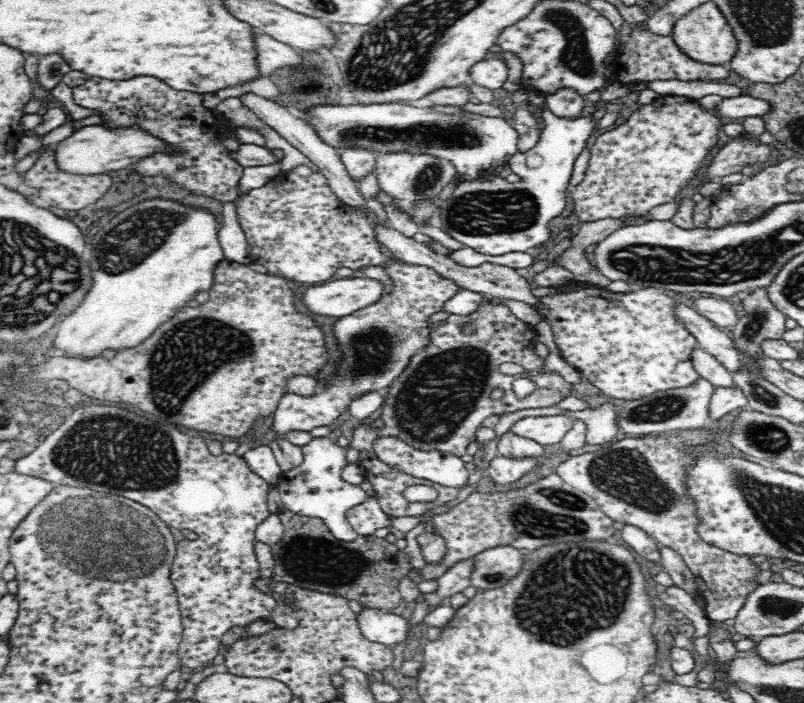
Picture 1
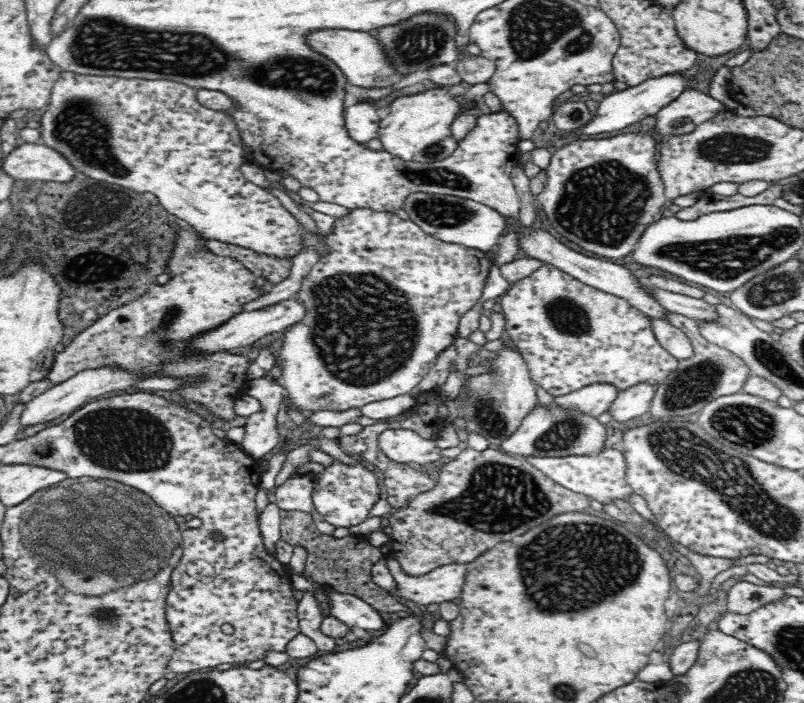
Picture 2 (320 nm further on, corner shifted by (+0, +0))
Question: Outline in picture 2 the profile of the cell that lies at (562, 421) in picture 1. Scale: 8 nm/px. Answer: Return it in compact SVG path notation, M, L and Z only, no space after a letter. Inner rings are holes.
M596 383L581 390L556 397L555 403L562 408L579 408L580 411L599 417L610 410L610 405L617 398L620 391L612 384Z

